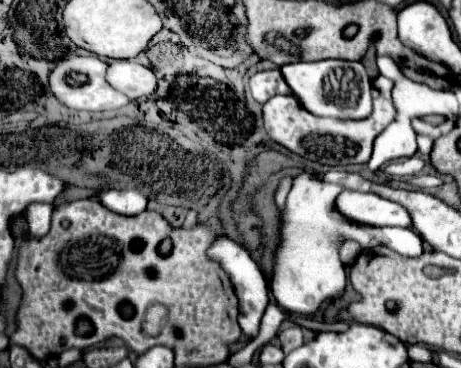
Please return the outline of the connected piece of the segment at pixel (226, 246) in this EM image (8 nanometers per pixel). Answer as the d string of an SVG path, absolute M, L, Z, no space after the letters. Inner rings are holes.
M220 236L220 240L216 240L208 254L230 274L232 278L232 284L236 288L236 296L238 296L238 302L240 302L240 316L238 316L238 322L244 330L244 334L248 338L256 338L258 336L258 330L260 330L260 320L262 320L262 312L266 310L268 306L268 282L264 278L264 274L260 272L258 264L250 258L250 254L240 246L236 244L234 240L226 238L226 236Z

